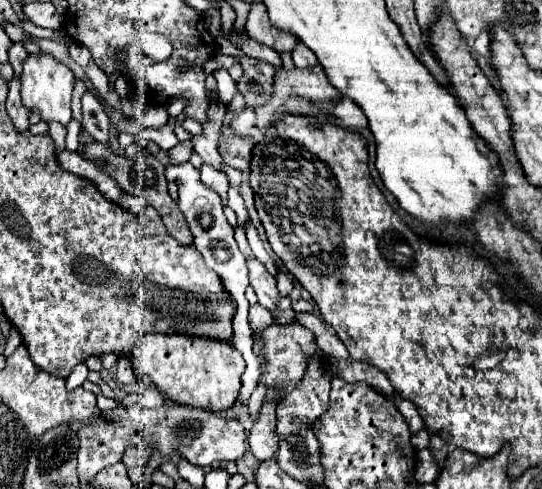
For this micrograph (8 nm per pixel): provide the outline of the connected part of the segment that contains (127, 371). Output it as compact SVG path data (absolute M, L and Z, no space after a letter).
M129 360L117 362L117 382L121 382L123 386L137 384L137 376L135 376L133 366L131 366L131 362L129 362Z

